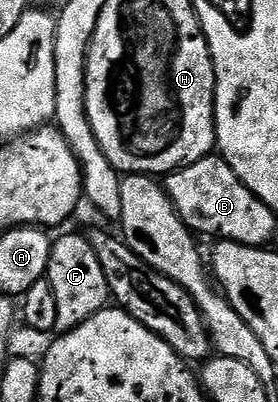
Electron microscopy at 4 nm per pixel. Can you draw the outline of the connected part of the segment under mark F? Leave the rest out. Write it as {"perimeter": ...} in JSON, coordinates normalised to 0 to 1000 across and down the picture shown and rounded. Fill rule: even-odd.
{"perimeter":[[[306,580],[223,582],[191,595],[191,607],[162,699],[187,706],[187,726],[201,736],[194,821],[209,831],[241,831],[259,816],[302,806],[302,796],[345,786],[345,776],[385,769],[399,759],[403,739],[374,667],[360,662],[356,639],[309,595]]]}

